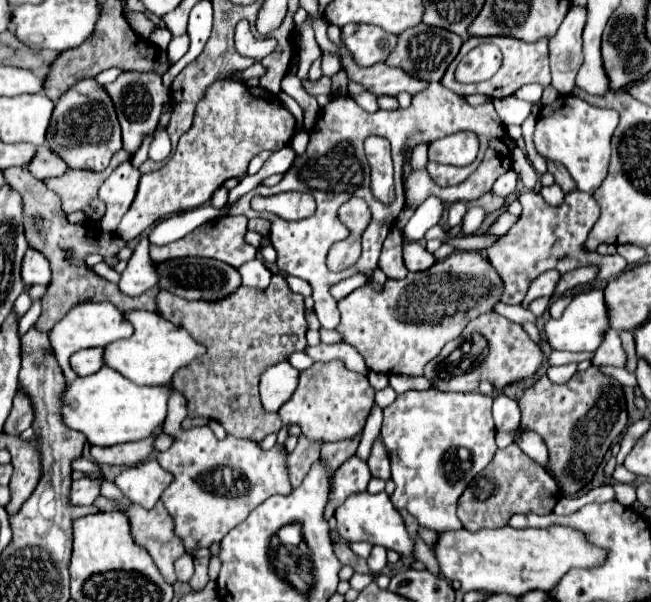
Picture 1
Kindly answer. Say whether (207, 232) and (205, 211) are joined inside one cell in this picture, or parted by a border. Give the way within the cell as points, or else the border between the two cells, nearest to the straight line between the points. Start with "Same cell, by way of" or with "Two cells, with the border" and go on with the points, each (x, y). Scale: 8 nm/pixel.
Two cells, with the border (169, 243), (186, 237), (188, 233), (194, 231), (202, 223), (212, 221), (215, 216)

